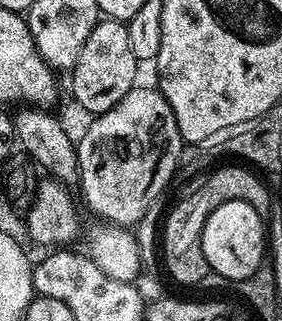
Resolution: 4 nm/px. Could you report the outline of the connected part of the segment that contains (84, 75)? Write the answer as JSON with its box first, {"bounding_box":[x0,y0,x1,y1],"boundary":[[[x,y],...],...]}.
{"bounding_box":[70,18,138,117],"boundary":[[[101,18],[94,25],[90,37],[86,37],[82,53],[78,53],[78,61],[70,69],[72,95],[76,98],[77,105],[82,110],[89,111],[89,116],[92,117],[106,113],[137,86],[136,67],[138,61],[134,57],[134,49],[130,49],[127,22]]]}

